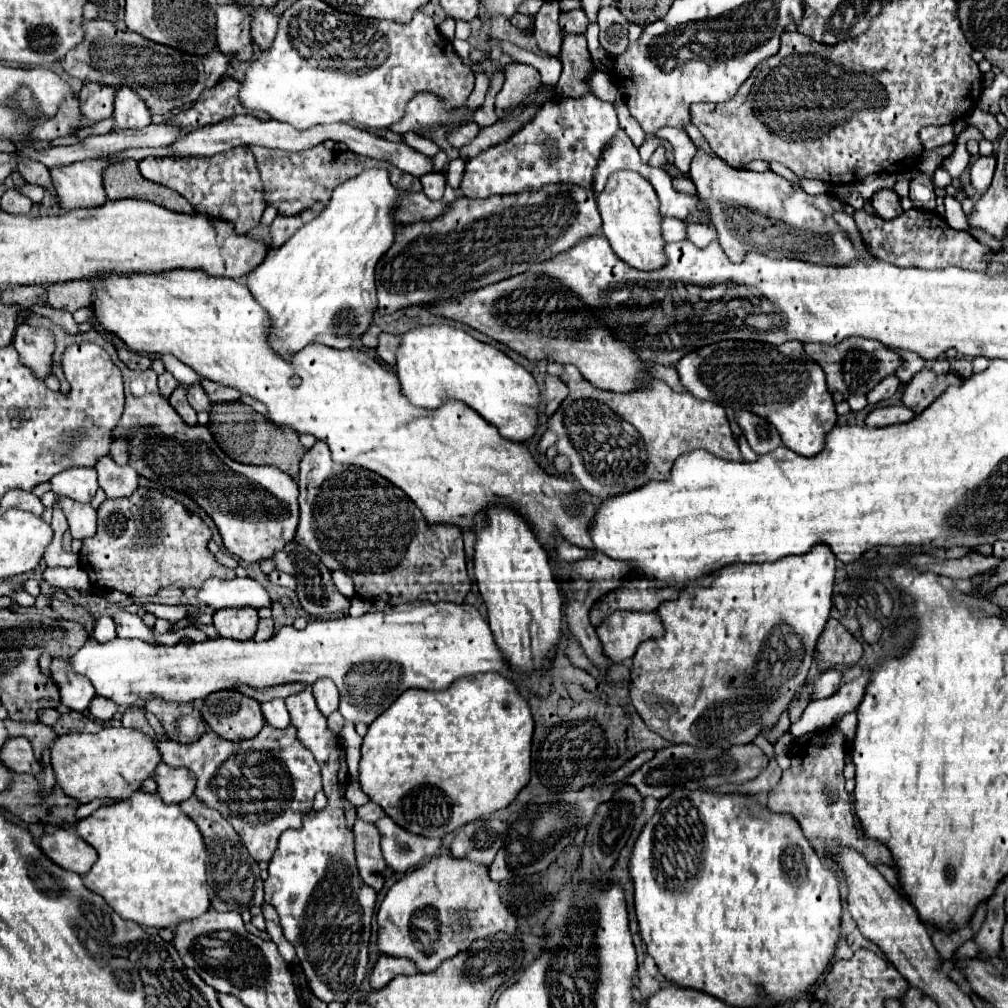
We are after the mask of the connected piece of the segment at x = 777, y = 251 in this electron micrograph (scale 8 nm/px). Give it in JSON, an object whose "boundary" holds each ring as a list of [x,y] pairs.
{"boundary":[[[696,147],[696,155],[690,163],[690,179],[698,189],[698,197],[708,201],[718,241],[732,261],[742,261],[742,253],[760,251],[770,257],[846,265],[856,255],[850,237],[832,221],[832,211],[842,209],[834,195],[794,191],[784,177],[772,171],[736,171],[716,155],[708,155],[702,147]]]}

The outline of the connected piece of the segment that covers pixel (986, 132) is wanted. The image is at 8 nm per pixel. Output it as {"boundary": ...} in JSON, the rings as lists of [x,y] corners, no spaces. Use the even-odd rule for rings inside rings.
{"boundary":[[[978,107],[972,109],[964,119],[966,119],[968,125],[970,125],[970,123],[976,125],[976,127],[982,131],[984,139],[988,139],[988,141],[996,141],[996,139],[1000,137],[1000,133],[1002,133],[1002,127],[998,125],[996,117],[990,115],[990,113],[982,113]]]}

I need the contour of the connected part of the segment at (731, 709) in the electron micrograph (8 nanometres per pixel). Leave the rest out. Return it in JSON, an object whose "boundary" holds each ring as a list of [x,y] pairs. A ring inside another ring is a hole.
{"boundary":[[[824,543],[814,545],[804,555],[790,555],[774,563],[734,563],[680,589],[678,599],[664,601],[658,613],[614,611],[596,631],[610,661],[620,663],[636,653],[630,695],[648,729],[670,743],[686,743],[698,749],[710,745],[728,749],[750,743],[766,725],[774,725],[796,695],[798,685],[806,681],[816,641],[830,617],[834,571],[836,557]]]}

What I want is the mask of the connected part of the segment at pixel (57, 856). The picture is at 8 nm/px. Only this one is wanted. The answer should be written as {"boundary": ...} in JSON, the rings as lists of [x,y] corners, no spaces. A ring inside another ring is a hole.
{"boundary":[[[56,829],[54,833],[46,833],[40,839],[40,847],[44,853],[58,863],[62,869],[76,871],[80,875],[88,873],[96,863],[98,855],[92,845],[88,845],[74,829]]]}

